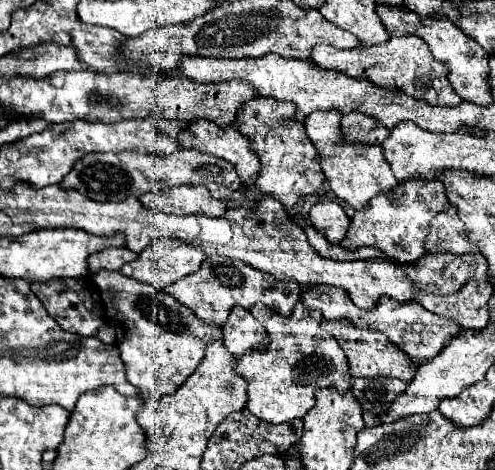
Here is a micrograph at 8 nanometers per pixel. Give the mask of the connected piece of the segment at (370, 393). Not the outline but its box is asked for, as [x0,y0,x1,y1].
[352,377,408,425]

